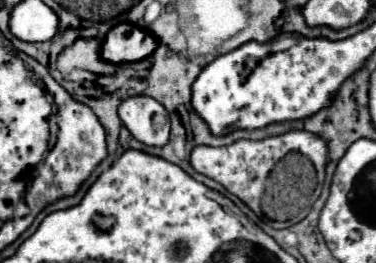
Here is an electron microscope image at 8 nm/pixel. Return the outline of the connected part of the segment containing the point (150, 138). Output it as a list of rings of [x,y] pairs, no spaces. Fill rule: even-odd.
[[[135,95],[125,99],[119,105],[119,119],[145,145],[161,147],[169,139],[169,113],[153,97]]]

